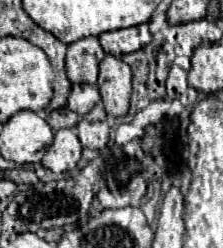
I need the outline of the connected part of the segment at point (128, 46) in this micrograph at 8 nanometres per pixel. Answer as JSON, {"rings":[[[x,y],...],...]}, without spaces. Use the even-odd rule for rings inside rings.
{"rings":[[[139,24],[139,26],[131,26],[131,28],[123,28],[123,30],[105,32],[99,36],[99,40],[107,54],[113,54],[119,58],[119,56],[125,56],[125,54],[135,52],[135,50],[143,48],[145,44],[149,44],[151,32],[149,32],[147,24]]]}

